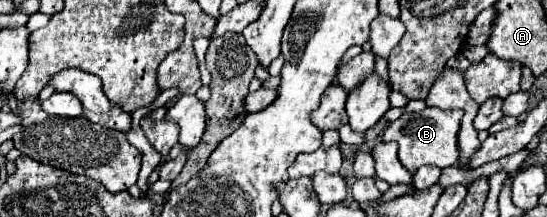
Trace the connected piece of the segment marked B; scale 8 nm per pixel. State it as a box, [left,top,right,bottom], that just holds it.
[383,108,463,174]

